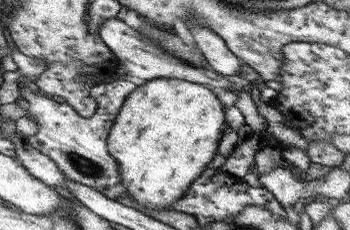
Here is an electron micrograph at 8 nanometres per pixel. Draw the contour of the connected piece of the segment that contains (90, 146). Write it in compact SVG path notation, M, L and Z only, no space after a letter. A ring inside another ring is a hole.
M26 78L19 79L18 89L18 107L26 109L26 115L34 119L36 124L36 133L24 137L30 147L49 157L64 177L87 185L113 200L126 196L124 186L119 180L116 162L106 151L105 141L122 102L136 89L134 83L114 80L92 86L89 96L96 102L96 109L90 117L80 117L66 102L58 103L53 97L46 98L35 92Z

